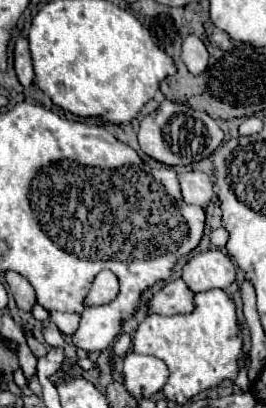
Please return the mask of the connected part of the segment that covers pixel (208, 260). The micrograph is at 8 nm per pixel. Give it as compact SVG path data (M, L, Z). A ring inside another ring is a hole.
M208 250L192 256L184 270L182 280L192 292L204 292L210 288L228 288L236 278L236 266L222 250Z

